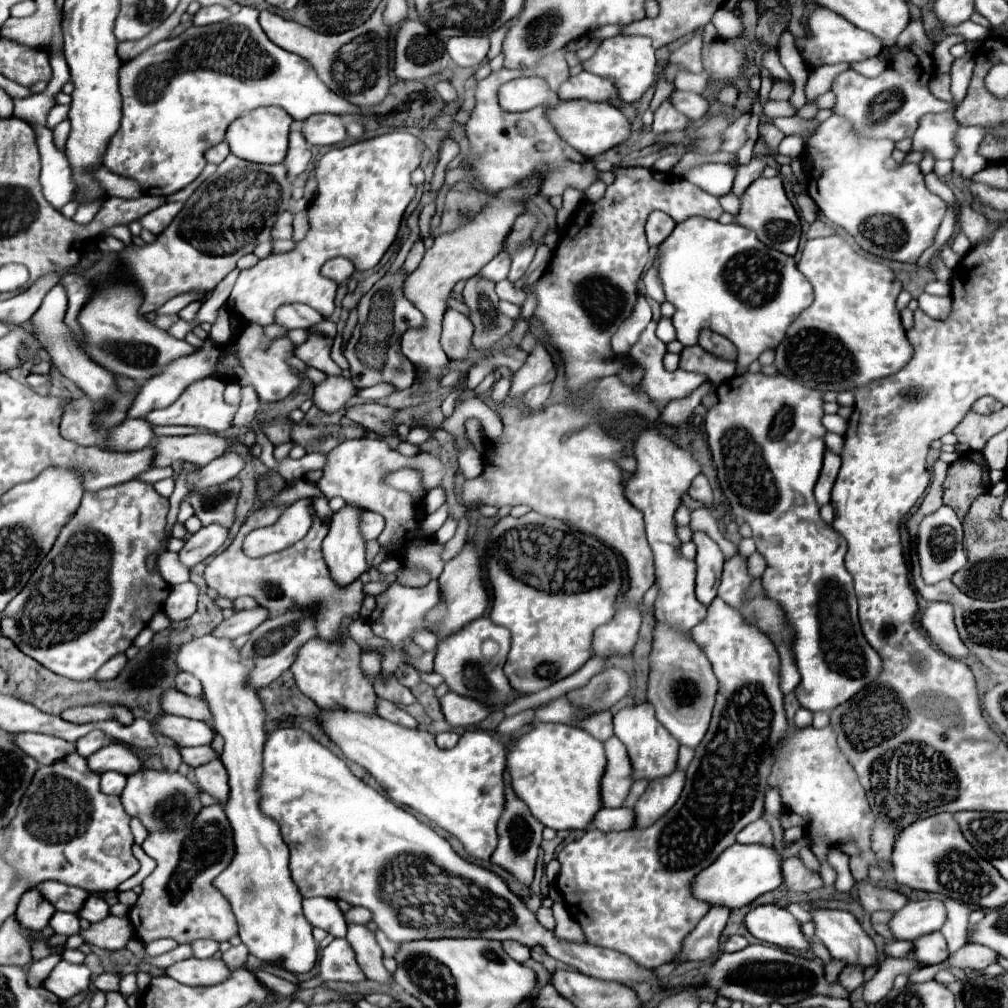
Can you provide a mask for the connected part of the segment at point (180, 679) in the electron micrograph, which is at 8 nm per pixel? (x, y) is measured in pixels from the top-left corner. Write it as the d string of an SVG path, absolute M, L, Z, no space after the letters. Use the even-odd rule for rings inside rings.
M179 672L179 674L177 674L177 678L175 678L175 688L181 690L181 692L185 692L185 694L189 694L189 696L199 696L199 694L203 692L201 682L199 682L195 676L187 674L187 672Z

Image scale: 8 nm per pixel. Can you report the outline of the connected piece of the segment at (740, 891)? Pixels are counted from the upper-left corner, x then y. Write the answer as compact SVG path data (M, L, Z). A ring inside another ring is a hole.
M733 844L711 866L693 878L691 890L697 900L707 902L709 906L725 906L735 910L751 904L757 896L779 888L781 882L781 854L777 854L773 846Z

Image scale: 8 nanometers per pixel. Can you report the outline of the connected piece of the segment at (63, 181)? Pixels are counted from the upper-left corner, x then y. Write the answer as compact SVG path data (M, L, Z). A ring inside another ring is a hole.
M33 124L33 130L37 134L37 146L41 154L43 196L49 204L55 206L55 210L61 210L67 202L71 202L71 196L75 192L69 162L65 158L65 152L55 148L53 134L49 128Z

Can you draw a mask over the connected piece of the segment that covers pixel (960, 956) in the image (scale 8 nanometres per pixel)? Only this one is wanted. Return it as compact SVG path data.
M971 944L963 946L949 958L951 966L965 968L965 970L983 970L995 962L997 962L995 950L989 950L987 946L971 946Z

